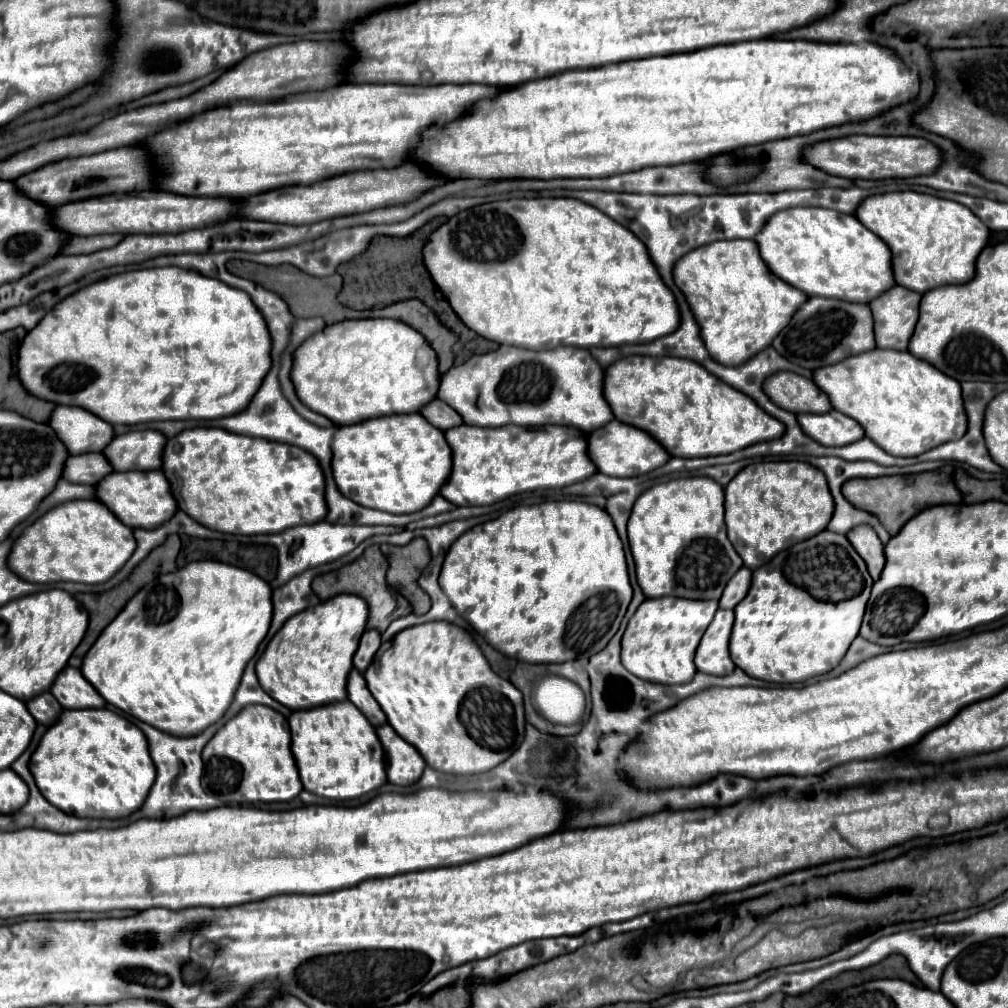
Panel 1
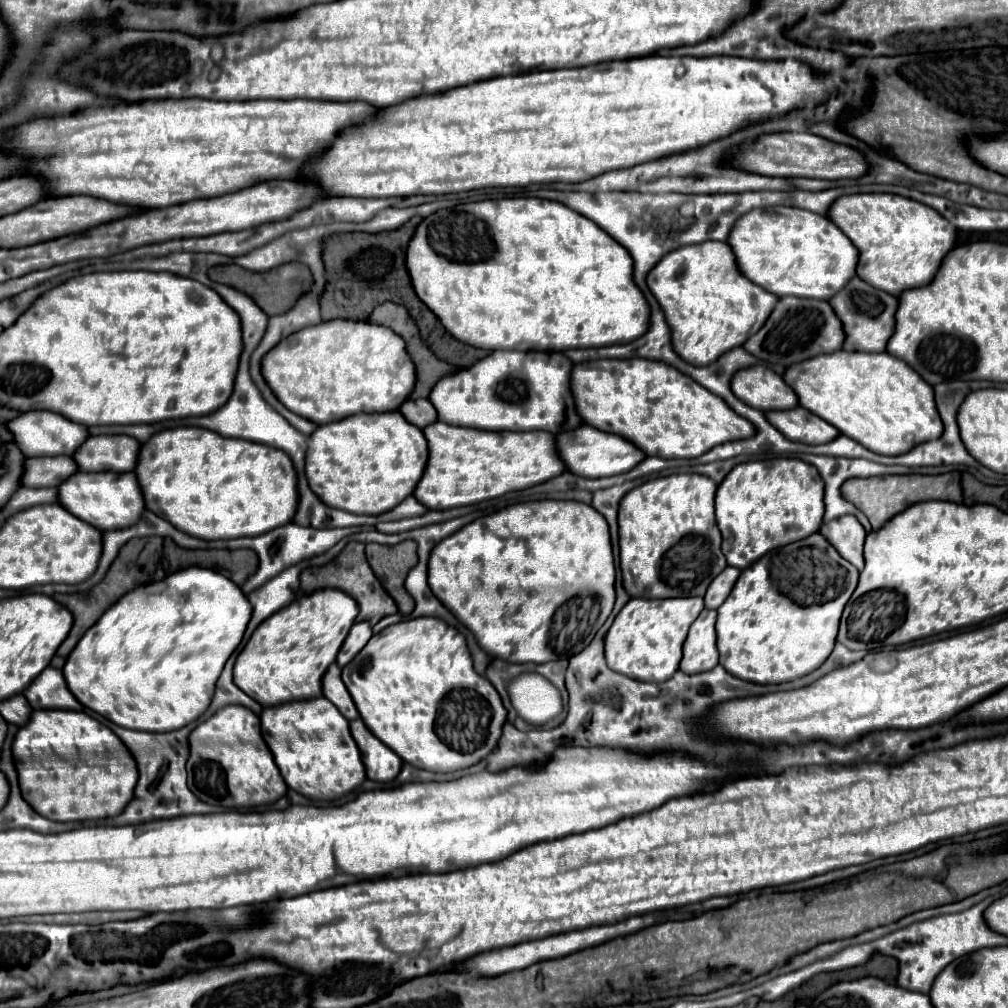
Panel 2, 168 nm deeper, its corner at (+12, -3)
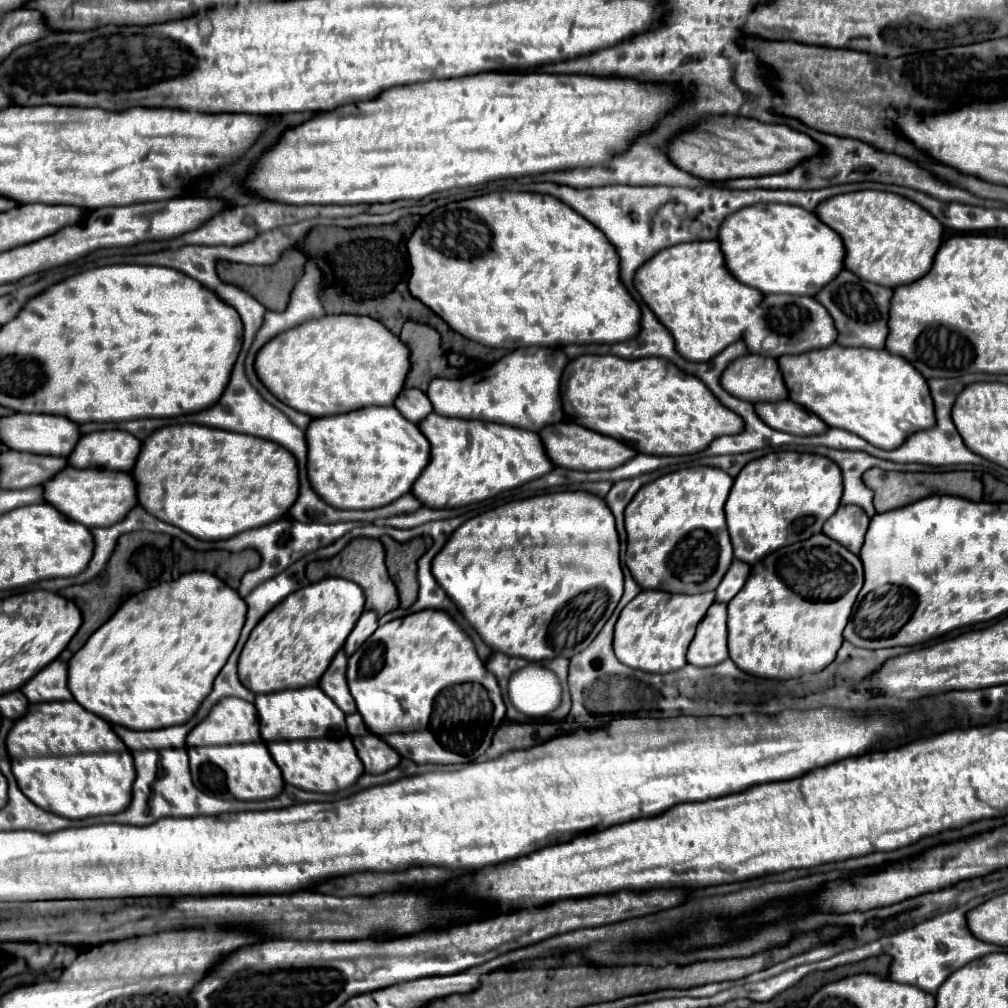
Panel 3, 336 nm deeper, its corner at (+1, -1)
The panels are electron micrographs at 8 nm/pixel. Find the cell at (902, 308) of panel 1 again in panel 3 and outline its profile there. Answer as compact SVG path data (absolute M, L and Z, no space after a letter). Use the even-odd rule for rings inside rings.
M852 271L840 273L832 285L826 285L818 295L818 301L824 303L828 313L832 315L836 329L838 329L838 341L844 347L872 347L872 349L884 349L886 337L888 337L888 319L890 319L890 301L892 301L892 289L870 283L854 275Z

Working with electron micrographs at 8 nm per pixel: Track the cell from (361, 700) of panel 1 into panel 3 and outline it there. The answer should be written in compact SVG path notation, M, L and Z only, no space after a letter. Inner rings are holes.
M340 651L338 657L326 669L324 677L320 679L320 689L328 697L332 697L332 701L336 701L336 705L346 715L350 715L350 713L356 713L356 703L354 703L354 697L350 695L348 683L346 683L346 663L348 663L348 657L344 651Z

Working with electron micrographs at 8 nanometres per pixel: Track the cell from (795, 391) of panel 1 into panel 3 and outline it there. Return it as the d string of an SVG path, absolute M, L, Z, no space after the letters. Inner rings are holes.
M752 353L748 357L740 357L722 373L722 385L734 397L750 403L788 399L782 371L778 361L772 357Z

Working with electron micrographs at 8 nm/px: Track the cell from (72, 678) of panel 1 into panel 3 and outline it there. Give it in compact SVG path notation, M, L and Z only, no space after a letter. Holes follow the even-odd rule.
M60 659L52 661L44 673L32 677L28 685L24 685L22 693L28 697L30 703L44 703L44 701L72 701L72 693L68 689L68 665Z

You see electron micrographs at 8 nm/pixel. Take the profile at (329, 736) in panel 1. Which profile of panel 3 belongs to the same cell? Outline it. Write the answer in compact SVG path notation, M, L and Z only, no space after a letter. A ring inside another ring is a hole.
M318 687L290 689L268 695L256 695L256 709L260 713L260 733L268 745L268 751L282 771L286 783L314 793L336 793L352 787L362 775L364 765L356 753L352 737L346 729L346 713Z

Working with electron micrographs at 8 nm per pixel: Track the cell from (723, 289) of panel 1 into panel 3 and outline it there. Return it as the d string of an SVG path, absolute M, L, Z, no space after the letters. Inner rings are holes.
M690 241L684 245L674 245L672 249L664 249L664 253L658 253L652 257L652 261L648 261L648 265L642 265L636 271L634 285L642 299L654 309L656 317L672 333L676 351L688 361L710 361L728 345L740 341L748 321L754 317L754 307L758 307L764 297L760 291L740 283L734 275L730 275L720 241Z

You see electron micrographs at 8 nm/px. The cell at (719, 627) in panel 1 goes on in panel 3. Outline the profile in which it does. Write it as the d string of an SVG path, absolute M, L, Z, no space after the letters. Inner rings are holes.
M712 603L706 617L700 621L698 629L696 629L696 637L690 643L688 649L688 663L696 665L696 667L714 667L722 661L728 659L728 645L727 645L727 604L726 603Z

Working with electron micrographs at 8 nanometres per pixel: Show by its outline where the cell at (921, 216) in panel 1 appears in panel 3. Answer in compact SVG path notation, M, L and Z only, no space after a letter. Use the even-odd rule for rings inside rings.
M856 191L848 195L836 195L830 197L820 209L816 209L816 215L834 231L838 231L846 245L846 269L852 269L858 277L864 277L866 281L884 285L884 287L900 287L908 285L920 277L924 277L934 263L934 255L938 253L942 245L944 225L924 207L918 203L896 195L896 193L884 193L884 191Z

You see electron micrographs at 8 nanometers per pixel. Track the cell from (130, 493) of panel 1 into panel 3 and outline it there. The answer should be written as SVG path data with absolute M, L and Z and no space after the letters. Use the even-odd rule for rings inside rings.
M68 467L64 473L58 473L48 481L44 487L44 497L48 503L56 507L60 513L70 517L76 523L86 525L88 529L94 527L108 527L122 521L136 505L136 481L128 471L110 471L110 469L74 469Z

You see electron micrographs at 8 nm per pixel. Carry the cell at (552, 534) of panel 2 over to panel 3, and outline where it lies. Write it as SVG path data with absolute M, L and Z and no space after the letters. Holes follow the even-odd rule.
M586 491L550 493L550 495L530 497L524 501L506 503L502 507L490 509L482 515L468 519L460 529L456 529L456 533L452 533L452 537L446 541L442 551L434 557L432 575L436 577L438 585L448 593L448 597L456 603L456 607L464 615L464 619L476 629L476 633L482 637L482 641L492 651L500 651L510 657L522 657L526 661L546 661L546 659L554 659L554 657L570 659L594 641L594 637L600 633L604 623L612 617L612 613L622 597L622 569L620 569L618 551L620 551L620 539L616 533L614 515L608 509L608 505L604 505L604 499L600 499L598 495L586 493Z

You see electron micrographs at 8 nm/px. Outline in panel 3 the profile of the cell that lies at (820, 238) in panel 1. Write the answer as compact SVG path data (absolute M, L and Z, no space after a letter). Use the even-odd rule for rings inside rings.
M760 203L740 209L724 221L718 241L730 273L762 294L810 295L844 271L844 241L818 219L816 213L796 205Z

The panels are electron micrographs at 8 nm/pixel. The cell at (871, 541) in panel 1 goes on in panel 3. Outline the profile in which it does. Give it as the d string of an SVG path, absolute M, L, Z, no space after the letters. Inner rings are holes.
M840 505L838 513L834 513L824 525L824 533L844 545L848 551L860 555L864 545L864 535L868 531L870 519L856 505Z

